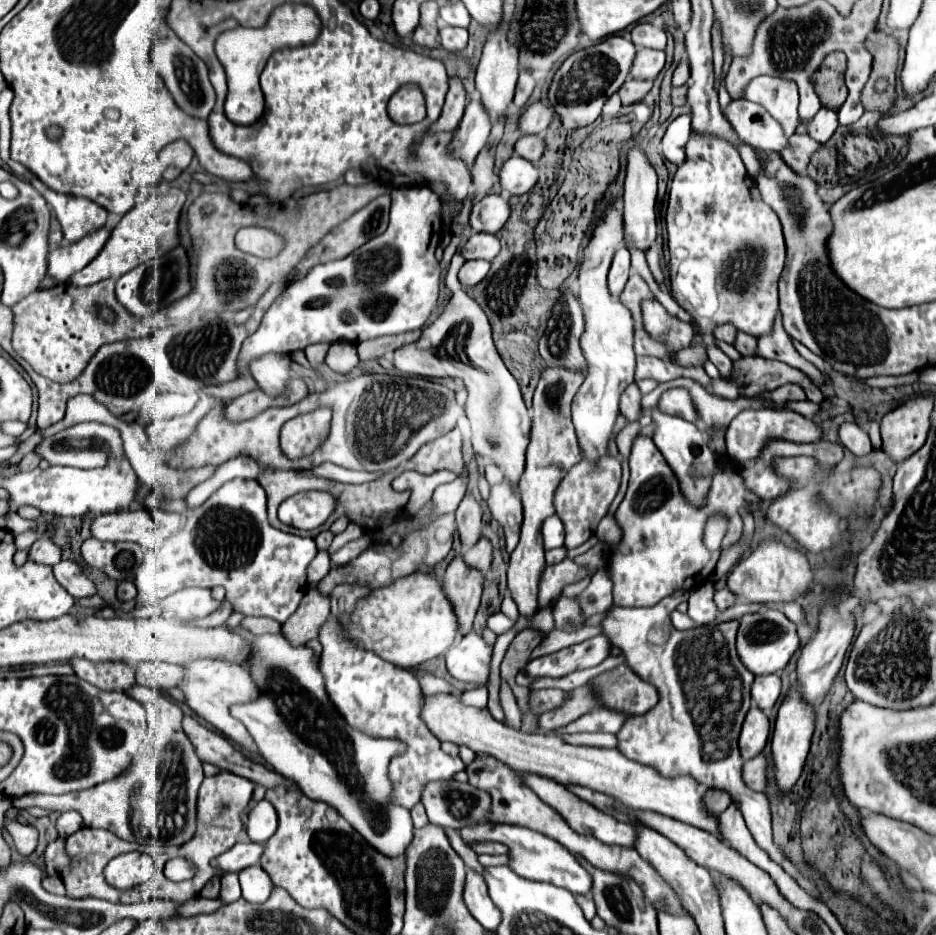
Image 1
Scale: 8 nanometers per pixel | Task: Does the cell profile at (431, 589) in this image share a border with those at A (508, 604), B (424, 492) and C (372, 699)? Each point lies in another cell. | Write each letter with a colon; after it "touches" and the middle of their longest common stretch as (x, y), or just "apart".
A: apart
B: apart
C: touches (374, 651)

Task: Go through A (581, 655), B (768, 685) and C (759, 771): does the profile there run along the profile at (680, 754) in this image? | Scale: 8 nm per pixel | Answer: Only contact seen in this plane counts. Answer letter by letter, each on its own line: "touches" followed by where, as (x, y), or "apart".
A: touches (608, 638)
B: touches (750, 690)
C: touches (745, 782)

